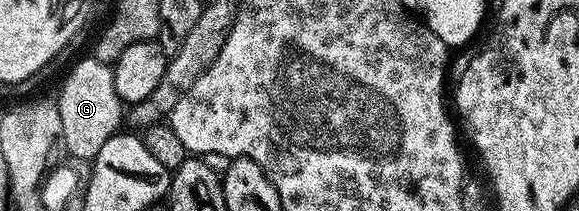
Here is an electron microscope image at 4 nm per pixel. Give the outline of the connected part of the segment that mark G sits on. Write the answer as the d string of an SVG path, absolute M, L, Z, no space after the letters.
M92 57L79 60L66 73L65 80L61 83L61 92L55 96L55 102L59 109L59 117L61 118L63 147L66 147L77 159L93 160L99 153L99 149L103 149L103 145L107 145L107 141L111 136L118 134L122 130L121 119L123 123L123 111L121 115L121 110L123 110L123 104L119 93L115 89L113 69L110 64L101 63L98 59Z

